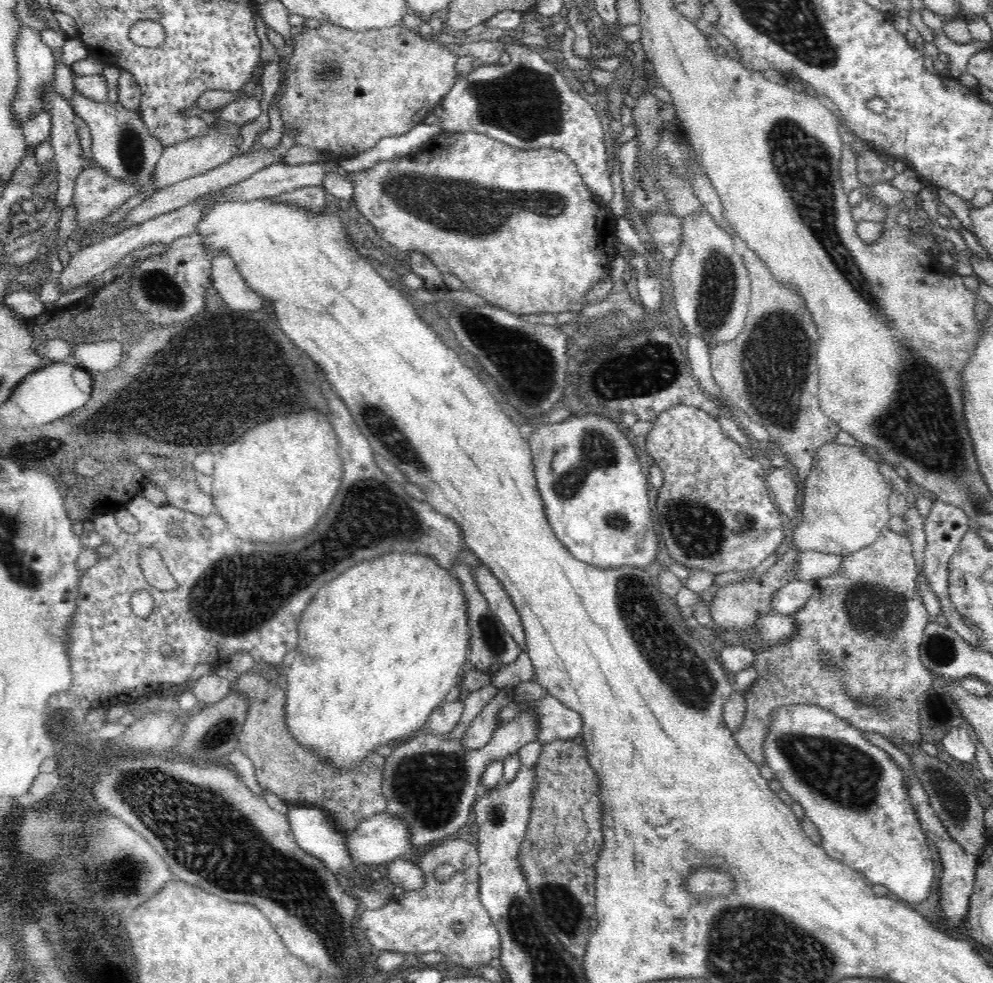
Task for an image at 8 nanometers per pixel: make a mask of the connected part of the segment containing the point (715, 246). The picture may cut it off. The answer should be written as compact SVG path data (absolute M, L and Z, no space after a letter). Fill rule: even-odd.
M700 202L700 205L702 205L702 208L700 208L700 212L692 212L690 216L682 217L682 246L680 246L680 252L678 252L678 256L676 256L674 260L672 260L672 263L670 266L670 270L671 270L670 278L671 278L671 284L673 286L674 312L677 313L677 315L679 316L680 322L684 324L686 328L686 332L688 332L689 336L698 336L698 338L702 338L702 340L704 340L704 342L710 348L712 347L712 344L716 344L716 342L728 342L728 340L734 340L734 338L736 338L736 336L738 336L738 334L742 332L744 328L745 320L747 318L748 306L751 300L751 284L750 284L750 277L748 276L748 269L746 269L746 265L744 264L743 257L739 254L739 252L736 249L734 238L731 236L731 234L729 234L729 232L726 232L724 228L722 228L721 226L719 226L719 224L717 224L717 222L715 222L715 220L710 216L710 214L708 214L707 208L703 208L703 204L701 204L701 202Z

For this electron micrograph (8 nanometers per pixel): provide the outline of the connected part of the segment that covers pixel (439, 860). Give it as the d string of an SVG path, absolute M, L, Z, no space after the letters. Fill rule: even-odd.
M454 837L444 840L420 858L418 866L426 878L424 888L406 891L392 898L383 908L364 910L359 916L359 930L363 931L366 941L381 952L414 952L418 955L441 952L446 955L446 964L454 967L490 967L492 960L500 958L500 933L480 901L480 864L474 844ZM442 864L452 865L456 869L447 882L440 882L434 874L434 870ZM454 922L464 925L458 935L450 930Z

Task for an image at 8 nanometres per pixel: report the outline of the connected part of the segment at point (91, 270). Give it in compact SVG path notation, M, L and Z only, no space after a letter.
M201 198L200 200L196 199L188 205L178 208L178 210L150 218L150 220L138 224L138 226L128 228L118 235L111 235L107 239L98 241L92 246L84 248L84 250L74 253L69 265L65 269L62 269L62 272L59 274L58 281L59 284L61 284L61 288L71 289L76 286L82 286L82 284L86 284L86 282L90 282L90 280L93 280L96 276L104 274L108 268L116 266L118 262L120 262L126 254L130 254L132 250L146 248L146 246L150 246L150 244L170 245L180 237L191 235L195 232L197 224L200 222L201 216L205 211L205 208L203 208L204 205L207 204L203 204Z

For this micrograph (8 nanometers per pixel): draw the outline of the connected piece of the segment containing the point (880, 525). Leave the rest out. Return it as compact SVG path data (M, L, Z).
M828 443L818 448L812 462L812 470L807 476L804 498L800 506L799 522L793 532L793 546L804 550L817 550L828 554L848 556L861 548L876 542L878 534L886 528L891 512L888 500L896 492L896 488L887 482L887 477L880 474L877 463L866 456L858 446Z

